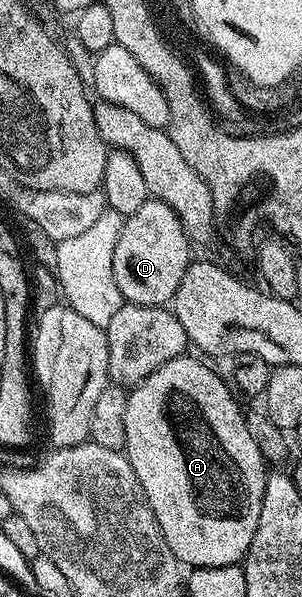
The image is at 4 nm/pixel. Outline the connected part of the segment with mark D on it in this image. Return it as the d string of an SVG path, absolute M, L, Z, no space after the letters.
M153 197L147 198L136 213L125 216L120 237L116 241L116 253L112 253L112 277L116 277L116 289L120 289L123 300L136 305L152 305L160 307L173 300L176 289L180 289L180 281L184 281L184 273L190 268L192 244L184 233L180 217L164 201Z

